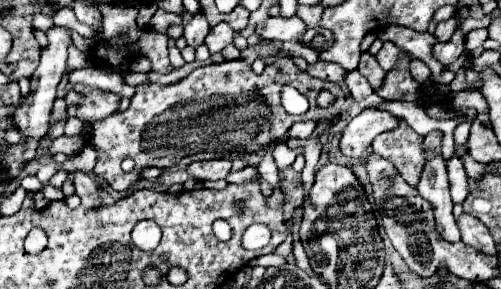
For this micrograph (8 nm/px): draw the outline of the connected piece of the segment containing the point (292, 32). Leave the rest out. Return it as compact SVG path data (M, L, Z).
M276 16L276 18L266 18L266 20L258 22L254 32L264 42L268 42L268 40L286 42L286 40L298 40L298 36L302 36L306 32L306 24L298 16L292 16L292 18Z

